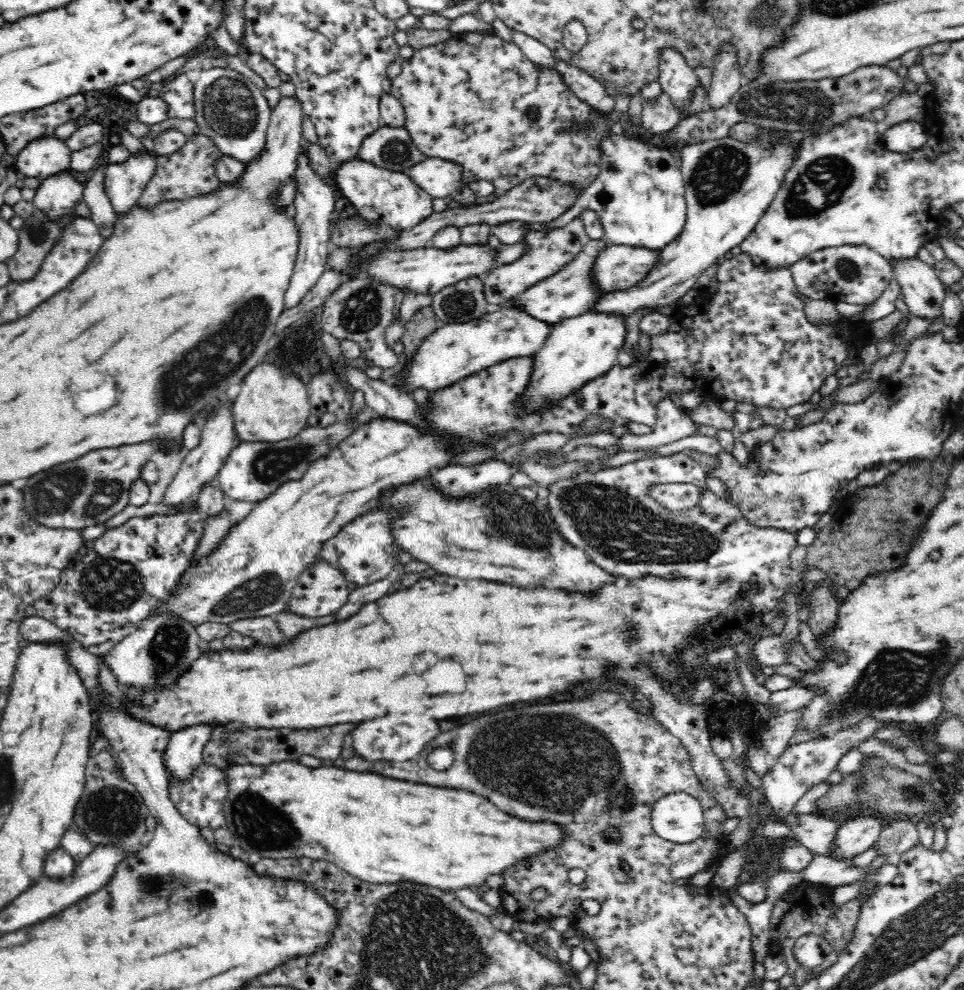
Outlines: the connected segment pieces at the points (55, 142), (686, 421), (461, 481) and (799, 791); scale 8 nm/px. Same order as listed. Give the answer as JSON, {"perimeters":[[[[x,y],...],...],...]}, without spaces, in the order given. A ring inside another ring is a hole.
{"perimeters":[[[[56,135],[35,138],[19,152],[14,168],[25,176],[48,178],[58,171],[70,170],[72,151]]],[[[658,400],[657,421],[652,432],[645,435],[624,434],[617,445],[610,447],[614,447],[616,452],[657,448],[685,436],[692,436],[696,425],[698,422],[690,420],[671,400]]],[[[496,460],[470,467],[446,466],[430,475],[436,489],[459,499],[471,494],[480,495],[493,486],[509,483],[513,474],[513,466]]],[[[866,717],[853,727],[839,730],[831,737],[816,738],[808,742],[789,745],[788,748],[769,765],[767,772],[761,776],[761,789],[764,799],[773,808],[773,822],[784,824],[784,818],[792,814],[797,802],[812,786],[827,780],[832,770],[837,768],[839,758],[848,750],[856,749],[860,741],[870,738],[878,729],[878,719]]]]}

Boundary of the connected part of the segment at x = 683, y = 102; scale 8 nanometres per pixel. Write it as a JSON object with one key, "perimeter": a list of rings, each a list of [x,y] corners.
{"perimeter":[[[664,48],[660,52],[658,70],[661,89],[681,114],[685,114],[692,92],[698,86],[696,72],[686,64],[686,59],[675,48]]]}

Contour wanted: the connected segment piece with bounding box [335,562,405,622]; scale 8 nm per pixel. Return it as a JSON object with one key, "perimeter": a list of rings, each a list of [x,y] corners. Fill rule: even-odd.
{"perimeter":[[[398,562],[393,566],[394,570],[386,578],[367,585],[358,585],[353,591],[350,591],[348,601],[338,609],[338,612],[335,614],[335,620],[338,622],[346,620],[346,618],[354,616],[367,603],[375,602],[387,596],[386,592],[390,590],[390,586],[394,582],[398,582],[400,577],[405,574],[403,564]]]}

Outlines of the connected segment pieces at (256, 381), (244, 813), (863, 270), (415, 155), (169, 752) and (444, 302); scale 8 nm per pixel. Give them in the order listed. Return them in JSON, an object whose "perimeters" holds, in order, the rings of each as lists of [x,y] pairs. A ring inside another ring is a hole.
{"perimeters":[[[[274,364],[256,366],[242,382],[242,390],[231,404],[235,434],[241,442],[278,442],[296,436],[307,426],[310,404],[304,382]]],[[[236,762],[226,771],[225,825],[234,836],[236,845],[252,858],[325,860],[352,877],[372,884],[410,880],[444,892],[476,888],[490,876],[516,866],[520,860],[560,847],[565,838],[565,830],[554,822],[524,822],[500,812],[486,798],[468,790],[412,784],[372,772],[350,772],[326,766],[306,768],[298,762],[278,762],[270,766]]],[[[866,245],[826,247],[815,250],[789,266],[797,292],[812,300],[832,300],[848,304],[872,304],[892,281],[891,263]]],[[[384,125],[366,137],[358,151],[358,158],[392,171],[405,171],[426,157],[412,144],[408,130]]],[[[190,726],[173,732],[164,750],[164,767],[176,781],[185,781],[202,762],[202,750],[214,726]]],[[[478,276],[464,278],[435,292],[431,305],[443,325],[471,322],[499,308],[485,299],[483,279]]]]}

